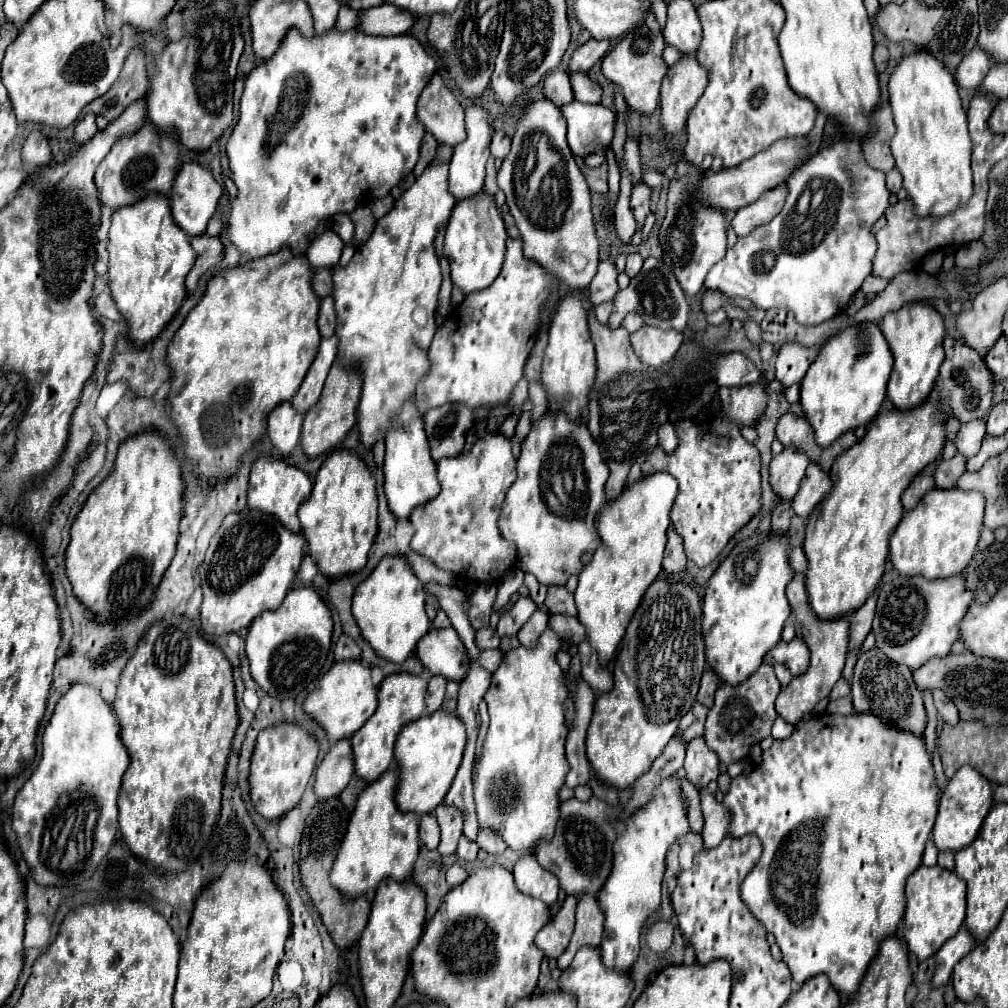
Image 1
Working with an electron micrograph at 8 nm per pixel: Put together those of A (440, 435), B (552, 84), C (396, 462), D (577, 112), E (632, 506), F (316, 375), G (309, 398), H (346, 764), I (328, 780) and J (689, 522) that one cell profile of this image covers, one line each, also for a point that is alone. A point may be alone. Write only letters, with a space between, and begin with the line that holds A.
A
B
C
D
E
F G
H I
J

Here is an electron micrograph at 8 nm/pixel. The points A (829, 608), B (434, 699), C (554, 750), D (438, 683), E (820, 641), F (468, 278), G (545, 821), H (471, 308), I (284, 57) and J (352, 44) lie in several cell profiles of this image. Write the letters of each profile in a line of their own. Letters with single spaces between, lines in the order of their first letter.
A
B D
C G
E
F
H
I J

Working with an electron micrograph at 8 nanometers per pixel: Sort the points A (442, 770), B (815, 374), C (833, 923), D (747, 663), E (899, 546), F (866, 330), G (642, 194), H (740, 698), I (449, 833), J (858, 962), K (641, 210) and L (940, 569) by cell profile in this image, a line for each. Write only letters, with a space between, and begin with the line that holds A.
A
B F
C J
D
E L
G K
H
I

